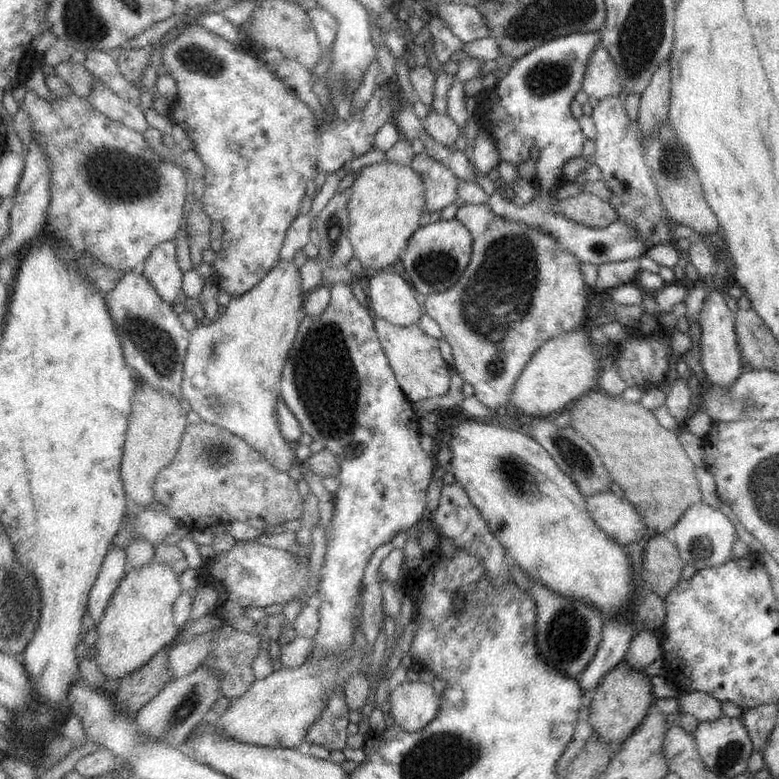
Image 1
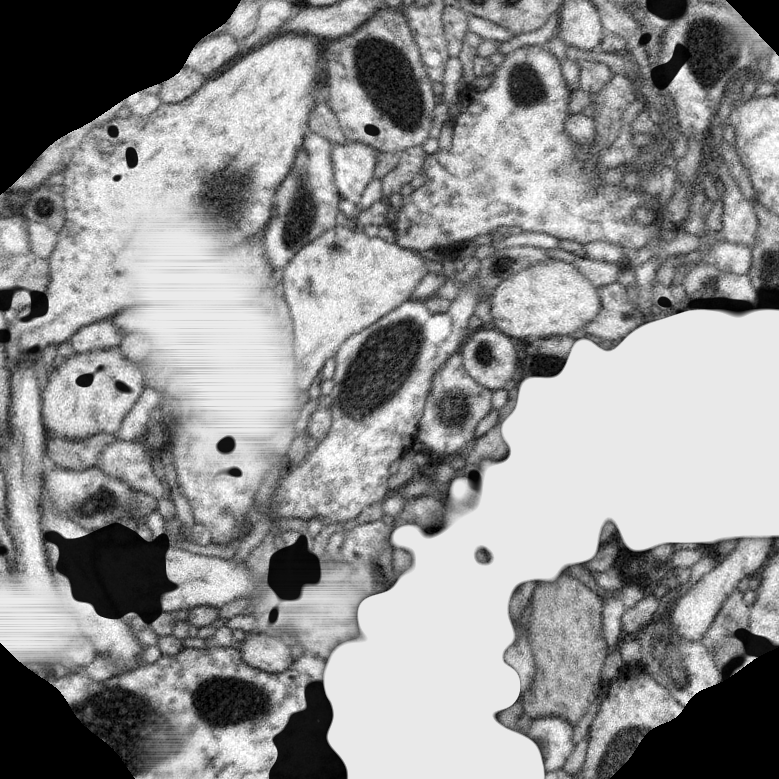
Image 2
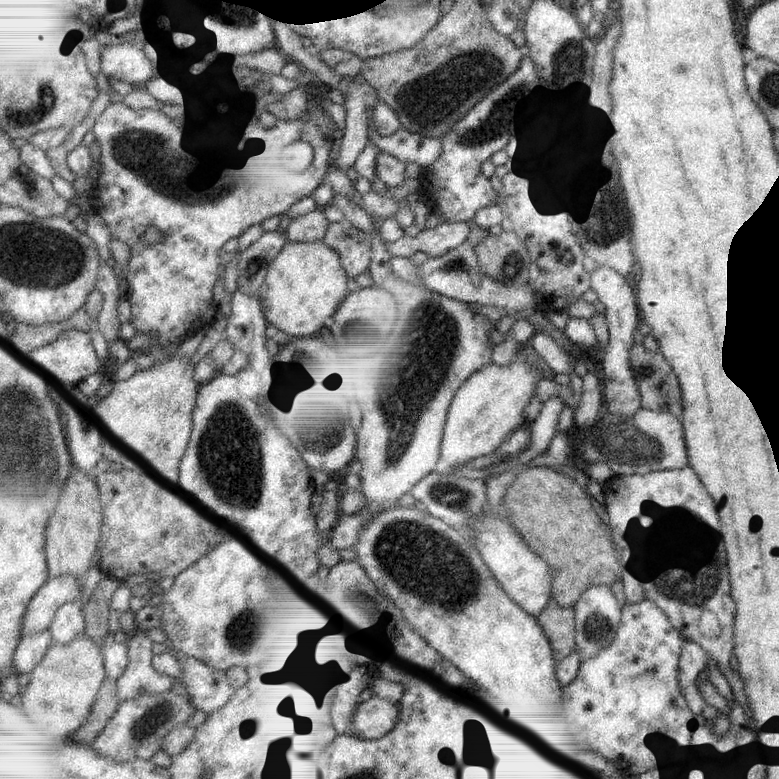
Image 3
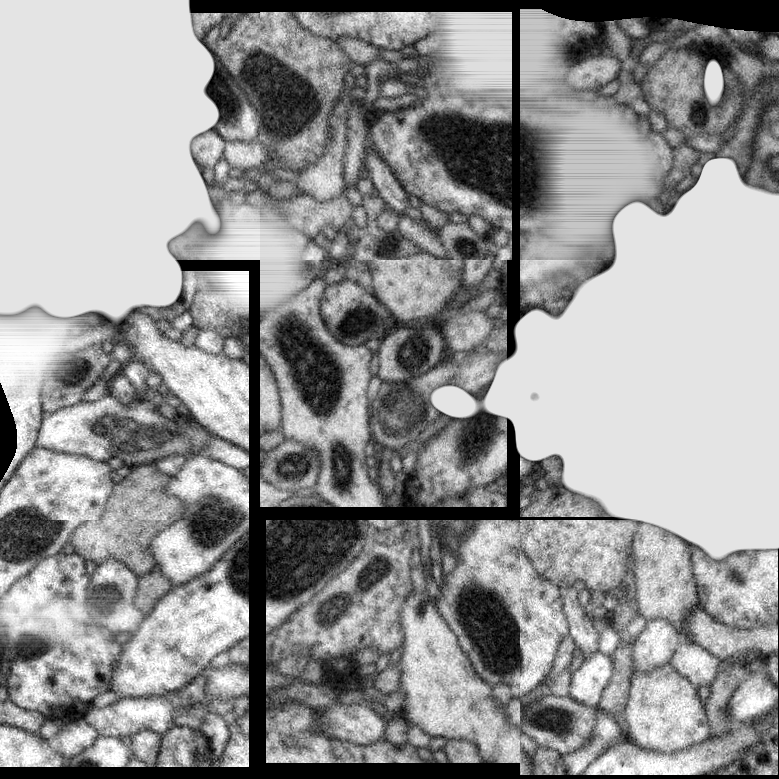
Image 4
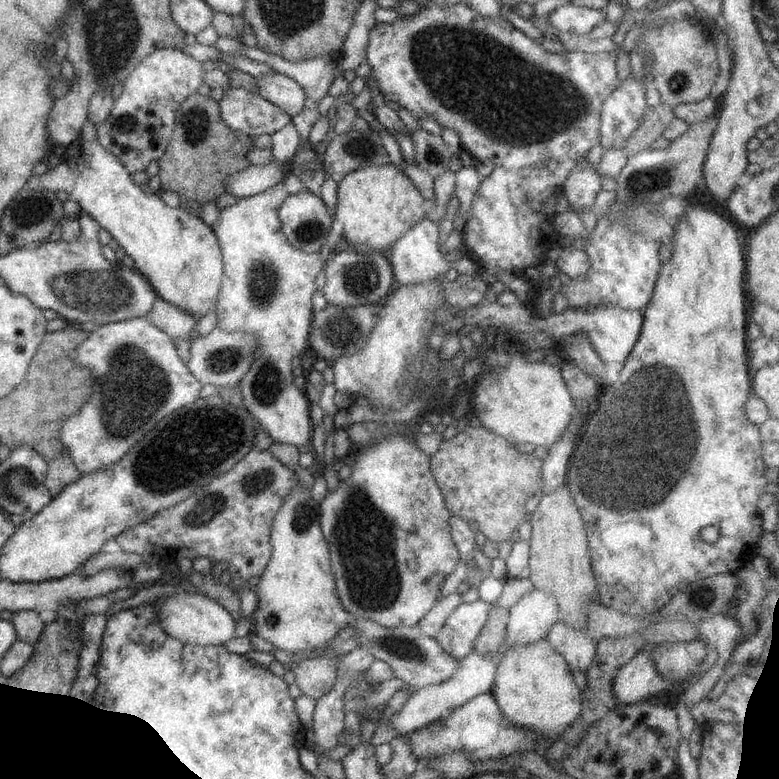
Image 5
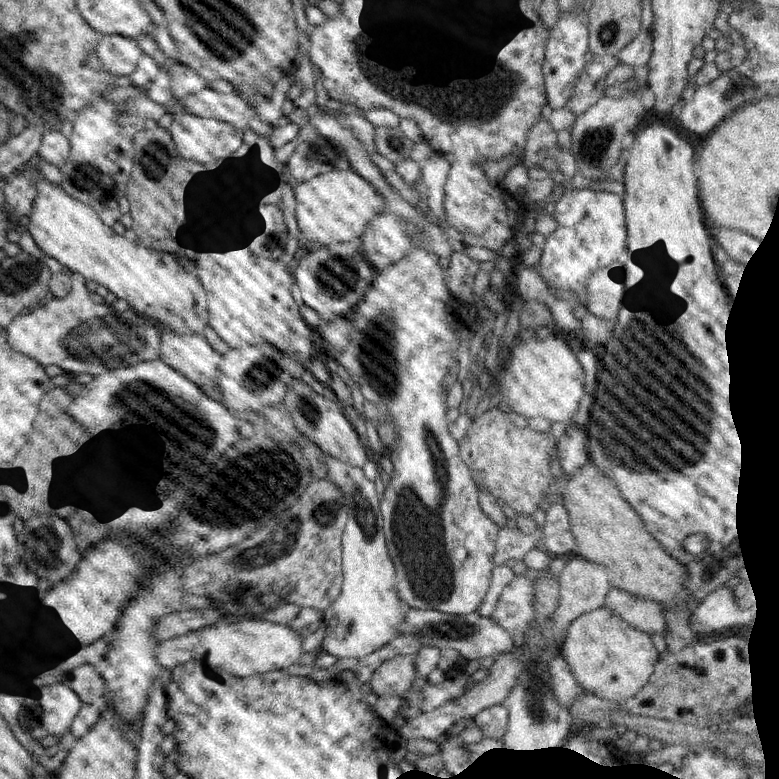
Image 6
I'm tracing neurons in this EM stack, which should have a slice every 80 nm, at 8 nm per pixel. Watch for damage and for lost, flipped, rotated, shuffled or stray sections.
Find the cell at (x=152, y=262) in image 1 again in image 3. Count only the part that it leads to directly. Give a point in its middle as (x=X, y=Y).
(x=73, y=358)

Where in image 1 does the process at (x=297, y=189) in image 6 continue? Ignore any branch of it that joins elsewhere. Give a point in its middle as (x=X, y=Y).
(x=386, y=204)

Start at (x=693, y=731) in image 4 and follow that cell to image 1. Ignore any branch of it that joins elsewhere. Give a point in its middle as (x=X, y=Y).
(x=136, y=625)

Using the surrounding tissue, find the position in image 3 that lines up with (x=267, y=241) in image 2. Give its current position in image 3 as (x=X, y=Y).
(x=74, y=442)

